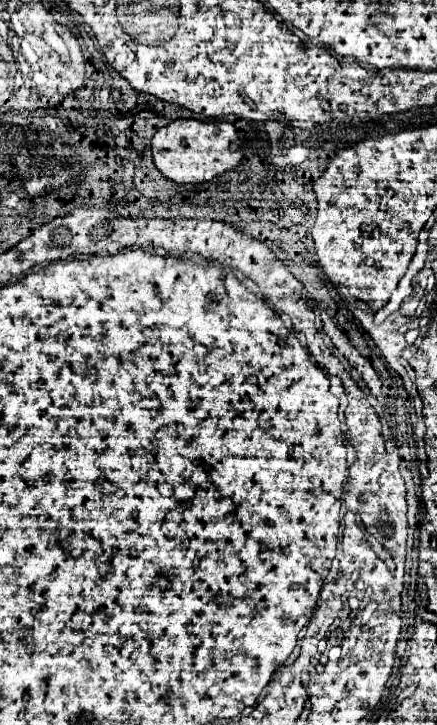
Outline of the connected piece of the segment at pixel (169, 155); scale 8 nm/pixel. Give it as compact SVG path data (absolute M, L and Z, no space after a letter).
M176 119L154 133L152 157L154 165L166 179L174 183L204 183L234 169L242 161L244 151L240 149L240 137L230 123Z

